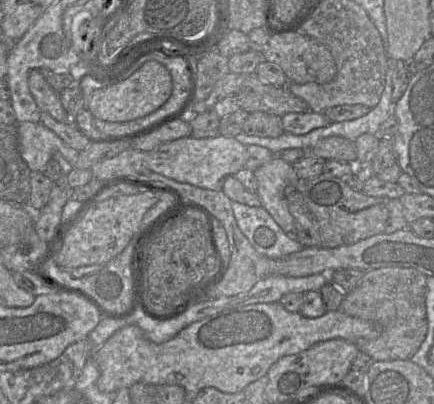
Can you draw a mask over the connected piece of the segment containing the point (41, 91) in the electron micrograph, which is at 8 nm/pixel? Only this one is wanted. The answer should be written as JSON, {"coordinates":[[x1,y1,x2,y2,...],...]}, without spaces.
{"coordinates":[[39,69,29,72,28,87,41,112,48,113,58,122,69,123,69,115,60,102,59,92,49,86]]}

